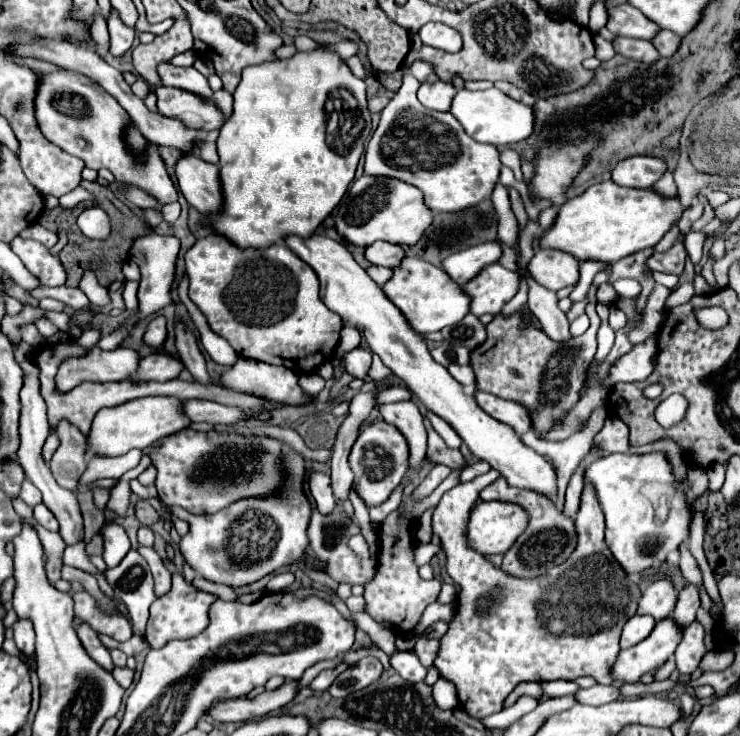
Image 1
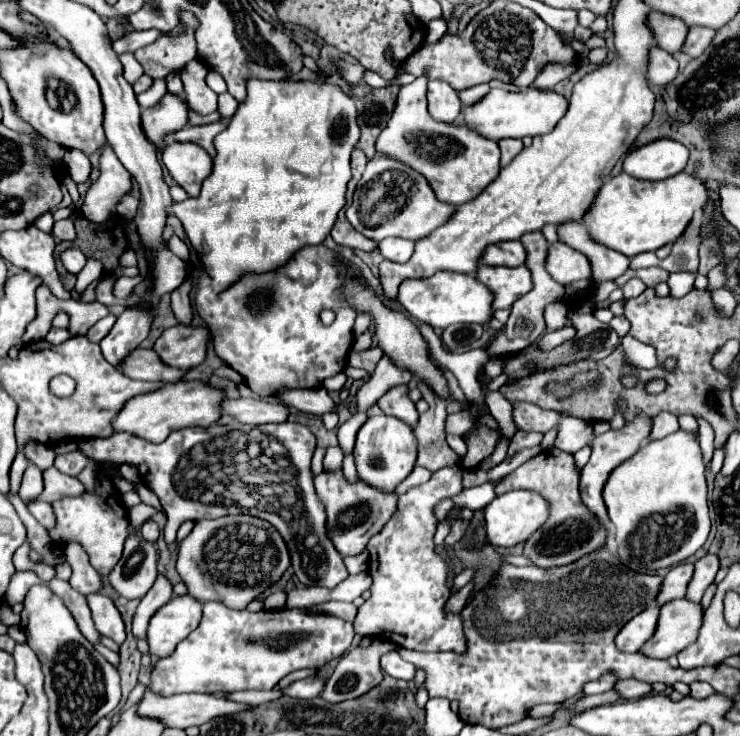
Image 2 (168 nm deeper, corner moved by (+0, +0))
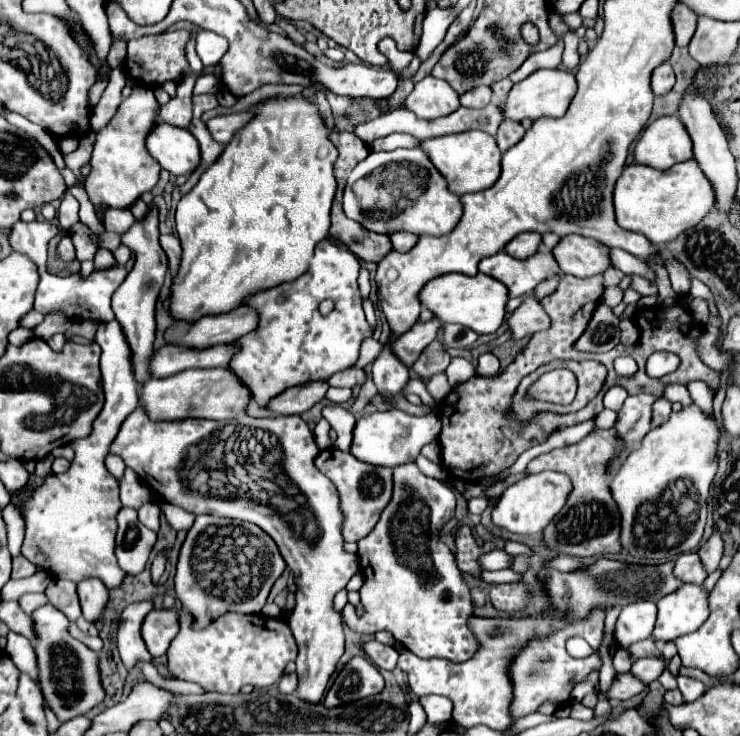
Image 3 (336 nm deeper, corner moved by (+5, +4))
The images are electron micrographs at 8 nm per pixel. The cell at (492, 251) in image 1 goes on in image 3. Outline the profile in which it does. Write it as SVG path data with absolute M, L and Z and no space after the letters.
M531 232L531 234L519 234L519 236L515 236L515 238L503 248L503 252L509 254L509 256L515 256L517 260L525 260L525 258L529 258L531 254L535 254L535 252L539 250L539 246L541 246L541 234Z

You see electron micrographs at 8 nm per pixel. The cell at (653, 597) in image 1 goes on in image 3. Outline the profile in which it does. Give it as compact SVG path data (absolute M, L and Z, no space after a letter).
M697 552L681 554L673 566L673 574L675 574L675 578L679 578L685 584L703 584L705 576L707 576L707 572L701 568Z

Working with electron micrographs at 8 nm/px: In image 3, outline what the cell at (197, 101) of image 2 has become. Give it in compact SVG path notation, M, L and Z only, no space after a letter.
M195 94L195 96L193 96L193 122L195 122L195 118L199 120L203 112L217 108L217 104L219 104L219 102L217 102L215 94L201 94L201 96Z

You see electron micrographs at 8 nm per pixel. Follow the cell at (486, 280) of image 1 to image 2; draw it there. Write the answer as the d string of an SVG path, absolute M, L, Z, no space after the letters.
M480 266L476 278L494 292L494 310L510 308L520 296L530 292L532 274L526 266Z

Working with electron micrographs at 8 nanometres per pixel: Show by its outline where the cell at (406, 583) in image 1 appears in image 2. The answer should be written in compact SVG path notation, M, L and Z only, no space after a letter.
M450 466L442 468L432 474L432 478L426 484L420 484L416 488L410 488L406 494L400 496L398 510L396 514L388 520L388 524L370 538L368 542L368 574L372 576L372 586L370 592L372 596L358 608L358 614L354 618L354 632L360 636L368 638L390 638L394 644L418 652L456 652L462 654L466 652L466 636L462 632L462 616L454 612L446 612L446 602L452 596L452 590L448 586L448 566L442 556L434 552L434 532L436 532L436 516L434 516L434 506L440 500L454 498L460 494L462 488L462 468Z

